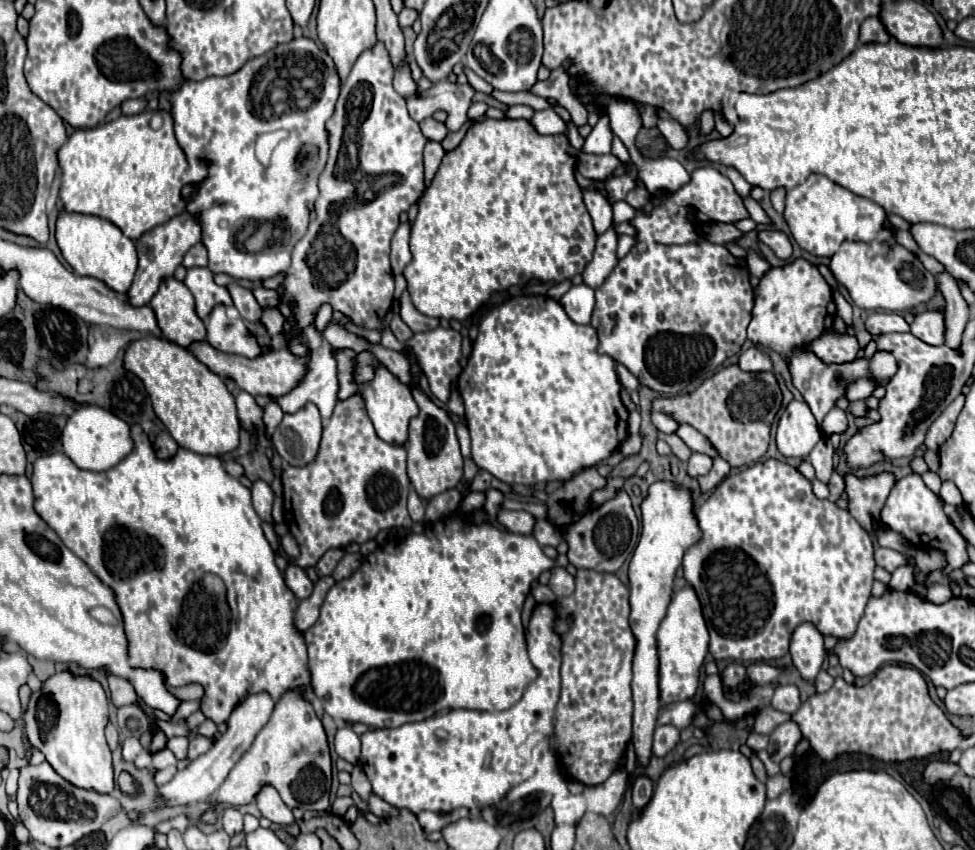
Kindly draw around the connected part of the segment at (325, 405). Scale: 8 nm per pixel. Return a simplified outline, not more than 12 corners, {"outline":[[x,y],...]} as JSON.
{"outline":[[315,324],[301,328],[309,372],[291,392],[273,396],[283,414],[307,402],[329,420],[337,404],[333,346]]}

